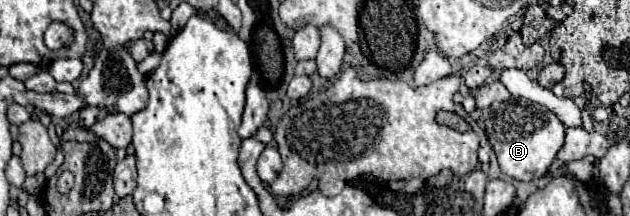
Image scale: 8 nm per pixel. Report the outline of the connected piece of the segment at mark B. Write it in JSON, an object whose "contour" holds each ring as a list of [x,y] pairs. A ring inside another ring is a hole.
{"contour":[[[520,97],[508,99],[486,113],[486,133],[494,147],[502,173],[518,181],[544,177],[564,143],[562,121],[550,109]]]}

